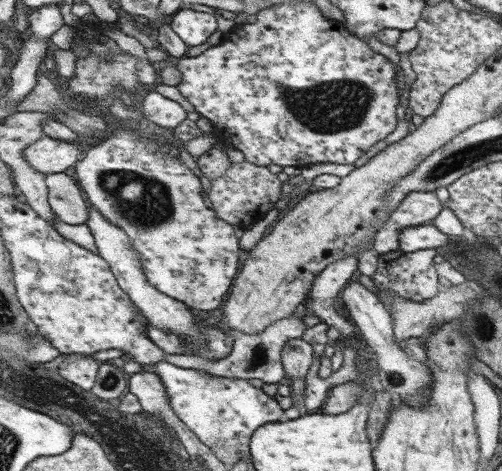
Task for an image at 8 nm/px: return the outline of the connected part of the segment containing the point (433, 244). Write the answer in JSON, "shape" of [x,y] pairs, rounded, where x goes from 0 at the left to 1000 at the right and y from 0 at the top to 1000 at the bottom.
{"shape":[[[865,476],[807,482],[793,490],[793,529],[803,535],[880,524],[892,514],[892,495],[876,493]]]}

